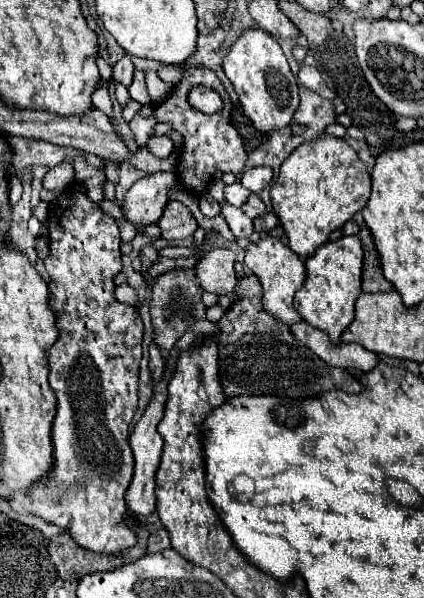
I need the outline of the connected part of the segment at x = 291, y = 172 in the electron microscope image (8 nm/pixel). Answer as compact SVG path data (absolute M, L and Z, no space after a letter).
M320 132L314 140L300 144L282 162L270 196L290 248L306 258L328 240L332 230L344 226L366 206L370 198L370 174L350 144Z

